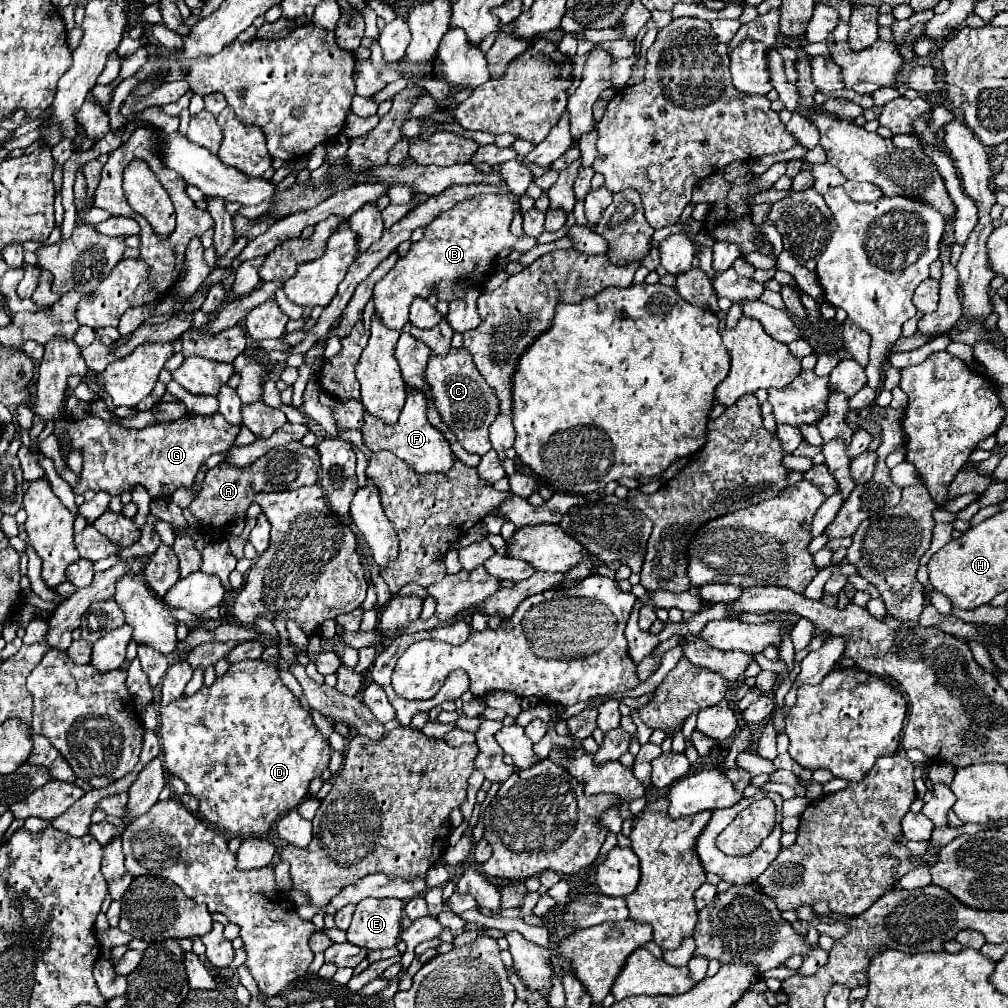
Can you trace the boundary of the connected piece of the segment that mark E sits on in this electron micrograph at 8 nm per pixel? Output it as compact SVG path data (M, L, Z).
M364 899L356 905L346 937L364 949L394 947L400 937L400 919L400 899Z

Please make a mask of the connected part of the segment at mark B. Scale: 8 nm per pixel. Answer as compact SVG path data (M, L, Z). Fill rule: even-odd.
M476 195L456 203L452 209L440 213L424 227L424 237L410 245L410 251L396 261L396 265L374 285L372 301L376 317L394 331L402 331L408 323L408 311L414 297L428 297L432 285L438 285L438 299L450 301L462 295L466 285L458 283L468 277L472 285L482 283L492 273L492 261L502 249L530 251L538 245L536 237L512 235L510 223L518 205L498 195Z

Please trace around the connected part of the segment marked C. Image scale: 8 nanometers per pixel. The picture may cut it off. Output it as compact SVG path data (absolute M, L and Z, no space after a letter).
M450 347L448 355L432 355L424 375L428 383L428 395L434 401L434 407L448 429L456 435L458 443L476 455L486 455L490 451L488 427L500 415L500 399L488 387L486 379L476 371L472 355L464 351L464 347Z

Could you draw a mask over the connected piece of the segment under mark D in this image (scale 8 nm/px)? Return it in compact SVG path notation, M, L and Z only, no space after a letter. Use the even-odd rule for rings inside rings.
M246 659L240 663L234 663L222 677L218 677L214 681L212 687L202 687L200 691L196 691L192 697L180 697L178 701L166 705L160 709L160 743L162 743L162 755L164 755L164 765L168 769L168 773L180 777L186 783L186 791L198 799L198 811L196 815L206 821L208 825L212 825L214 829L218 829L220 833L228 835L228 837L266 837L266 833L272 829L272 825L282 819L288 811L296 809L302 799L308 795L308 785L314 777L318 777L330 761L330 745L328 739L324 739L320 735L320 731L314 727L312 717L308 711L302 709L300 701L294 697L294 693L282 683L280 679L280 671L276 663L268 663L262 659Z

